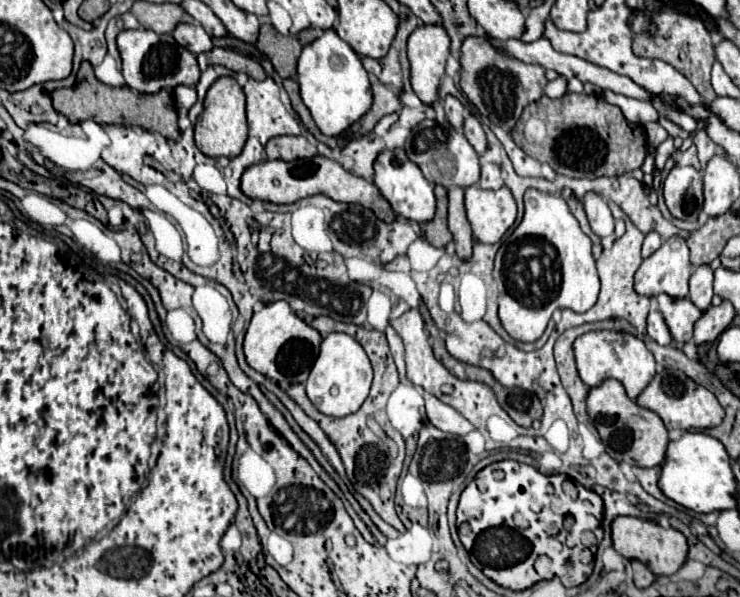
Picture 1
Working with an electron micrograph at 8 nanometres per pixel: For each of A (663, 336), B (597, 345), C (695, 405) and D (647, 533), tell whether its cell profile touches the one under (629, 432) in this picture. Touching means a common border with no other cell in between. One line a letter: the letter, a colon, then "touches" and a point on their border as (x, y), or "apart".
A: apart
B: touches (620, 383)
C: touches (654, 413)
D: apart

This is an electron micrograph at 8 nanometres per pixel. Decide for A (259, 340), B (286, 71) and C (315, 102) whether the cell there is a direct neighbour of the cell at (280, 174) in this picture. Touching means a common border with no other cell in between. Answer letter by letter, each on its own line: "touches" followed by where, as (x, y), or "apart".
A: apart
B: apart
C: apart

